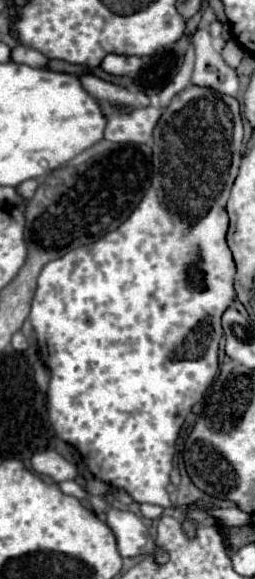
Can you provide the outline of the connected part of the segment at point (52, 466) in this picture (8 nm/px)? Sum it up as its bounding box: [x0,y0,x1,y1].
[31,451,77,483]

